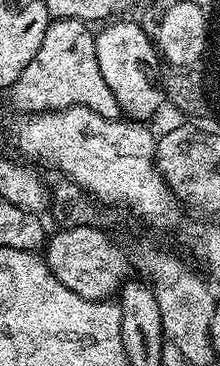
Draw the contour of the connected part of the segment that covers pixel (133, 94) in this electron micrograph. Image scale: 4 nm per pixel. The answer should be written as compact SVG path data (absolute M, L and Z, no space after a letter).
M116 18L105 23L101 32L95 33L98 70L106 78L106 86L114 90L121 113L133 122L148 122L148 119L165 103L164 92L160 86L160 60L143 26L135 19Z

